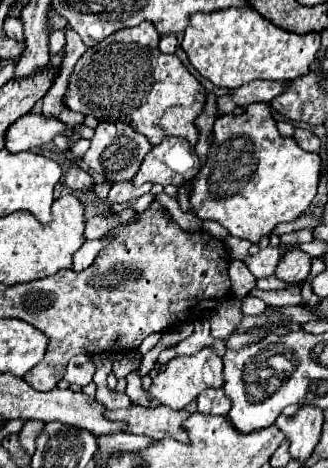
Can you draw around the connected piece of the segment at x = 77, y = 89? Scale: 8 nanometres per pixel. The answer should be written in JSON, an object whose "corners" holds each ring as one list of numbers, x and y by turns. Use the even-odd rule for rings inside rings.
{"corners":[[154,24,114,32,114,36,108,36,96,46,98,52,86,52,78,60,64,102,74,112,90,114,100,122,128,122,144,134,150,144,160,144,166,136,178,136,188,140,194,148,200,138,200,130,194,122,204,110,206,90,176,54,162,54,160,62,158,40,160,34]]}

